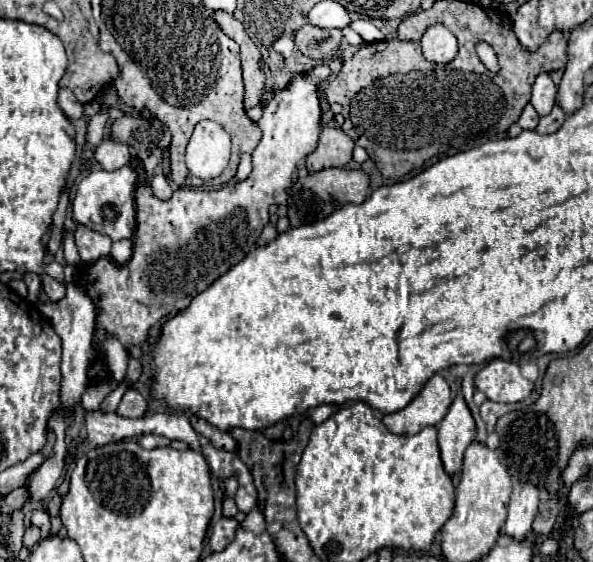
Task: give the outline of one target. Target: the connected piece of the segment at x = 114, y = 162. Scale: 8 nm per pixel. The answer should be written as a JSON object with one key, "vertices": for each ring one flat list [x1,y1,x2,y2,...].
{"vertices":[[110,132,104,134,102,142,96,146,94,158,98,160,98,164,104,170,114,170,114,168,122,168,130,162,130,154,128,154,128,146,122,142,112,140]]}

